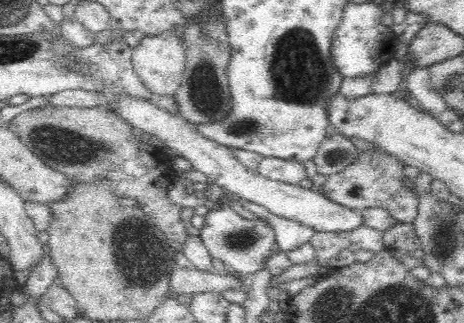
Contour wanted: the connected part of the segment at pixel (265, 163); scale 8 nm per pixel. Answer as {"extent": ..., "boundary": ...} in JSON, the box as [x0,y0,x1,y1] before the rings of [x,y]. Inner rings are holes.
{"extent":[256,158,308,186],"boundary":[[[262,158],[256,170],[264,178],[287,185],[301,186],[308,178],[304,164],[294,160]]]}

